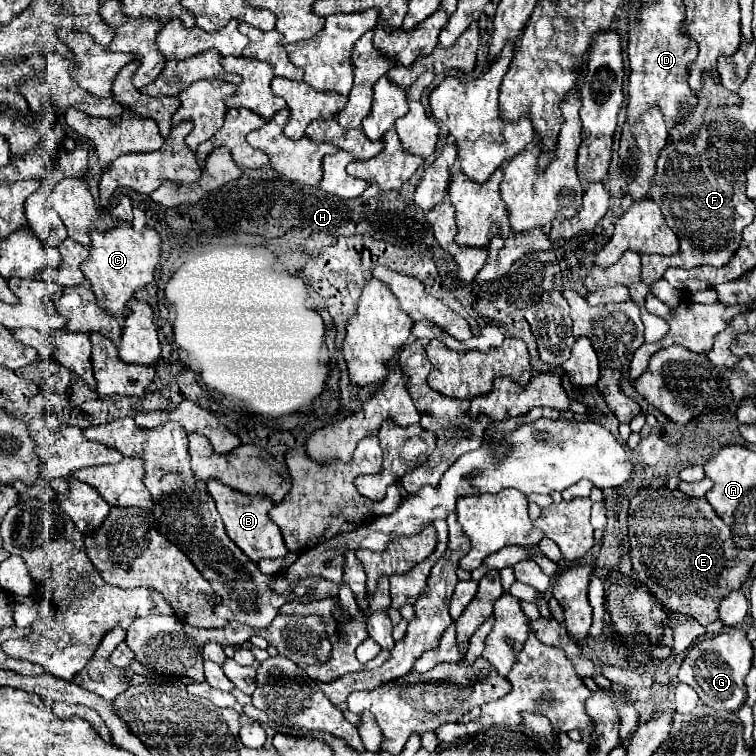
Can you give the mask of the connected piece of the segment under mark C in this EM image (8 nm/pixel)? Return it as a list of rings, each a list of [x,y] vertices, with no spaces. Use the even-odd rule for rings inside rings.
[[[119,220],[115,228],[97,232],[91,230],[91,248],[89,248],[89,260],[81,264],[81,272],[91,284],[91,290],[103,310],[107,310],[114,317],[126,318],[129,309],[126,303],[133,296],[137,288],[147,286],[153,282],[155,266],[159,262],[159,244],[161,238],[153,228],[143,228],[141,232],[135,232],[129,222]]]

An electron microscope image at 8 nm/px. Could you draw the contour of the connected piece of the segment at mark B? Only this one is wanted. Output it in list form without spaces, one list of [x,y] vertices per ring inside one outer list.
[[[207,480],[207,490],[213,496],[217,504],[217,512],[221,514],[229,538],[255,562],[263,558],[283,558],[287,554],[283,536],[275,522],[269,518],[269,510],[273,506],[273,500],[269,496],[245,496],[243,492],[235,488],[227,488],[221,480]]]

